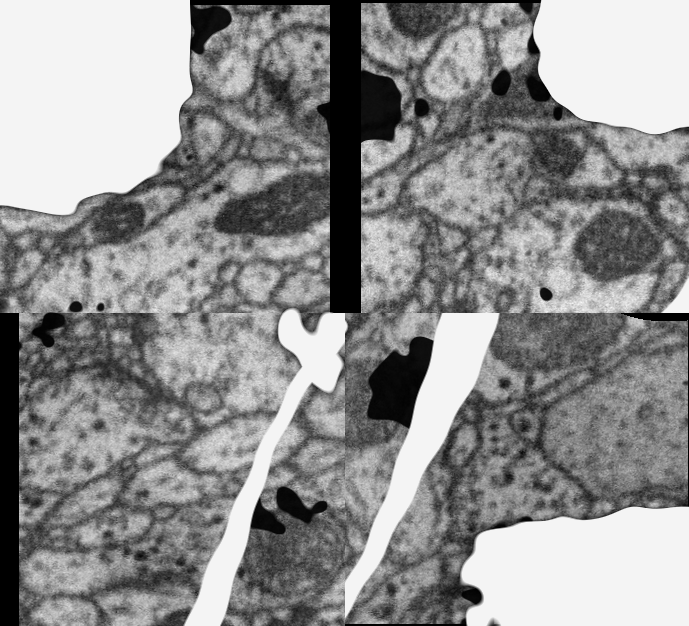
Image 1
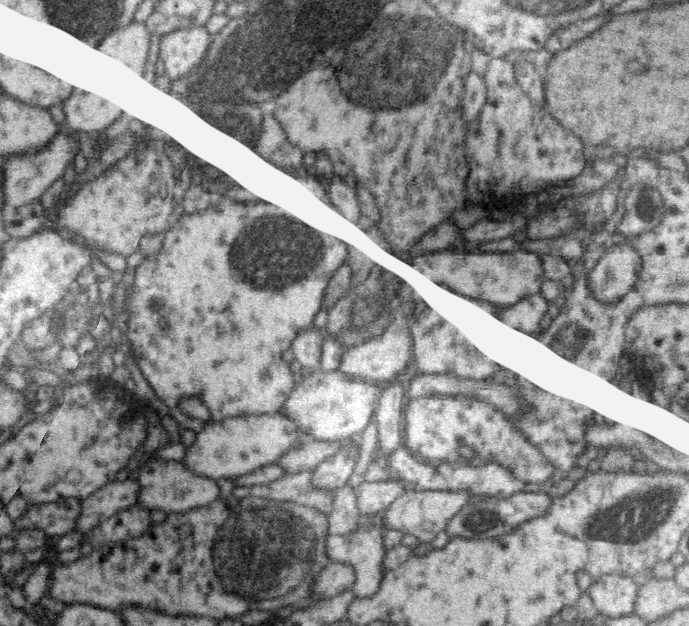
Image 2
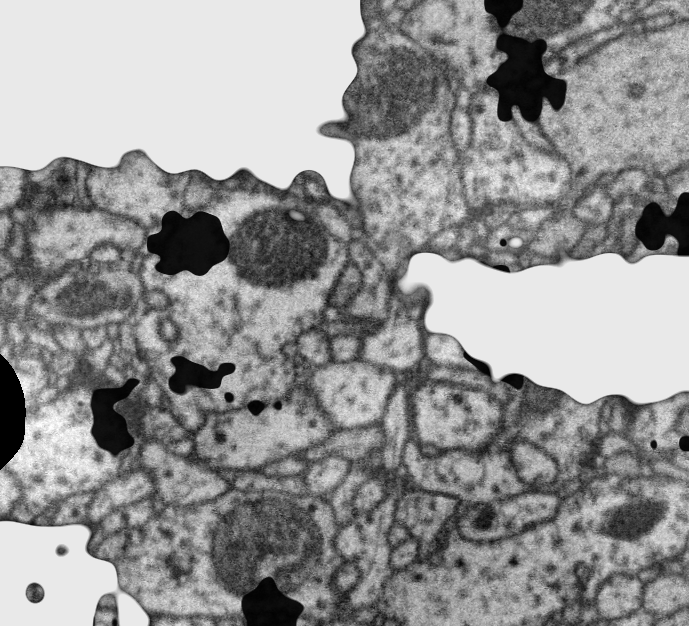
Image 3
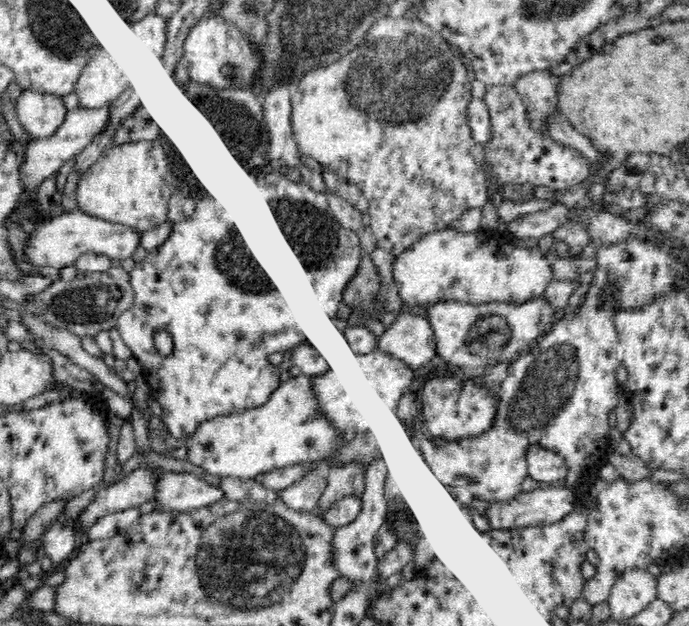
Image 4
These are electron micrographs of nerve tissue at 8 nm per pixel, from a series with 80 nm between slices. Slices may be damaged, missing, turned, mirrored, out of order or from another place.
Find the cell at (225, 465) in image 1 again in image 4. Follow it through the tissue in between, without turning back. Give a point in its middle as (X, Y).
(291, 430)

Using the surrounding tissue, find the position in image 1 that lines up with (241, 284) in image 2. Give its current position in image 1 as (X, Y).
(583, 272)

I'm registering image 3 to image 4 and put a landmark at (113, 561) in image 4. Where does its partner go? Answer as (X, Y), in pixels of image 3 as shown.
(133, 546)

